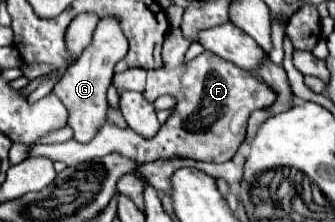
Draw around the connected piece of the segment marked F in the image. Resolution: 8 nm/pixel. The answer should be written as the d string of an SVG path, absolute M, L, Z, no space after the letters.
M171 28L165 36L163 44L163 58L165 66L159 70L147 72L147 86L145 86L145 100L155 102L159 96L173 96L177 104L173 106L167 122L161 126L157 136L145 140L133 130L121 130L113 124L103 124L97 136L81 144L77 140L67 140L63 144L43 146L33 144L29 148L31 156L45 156L53 162L63 162L67 166L83 164L97 156L107 156L109 152L123 152L123 156L133 158L137 164L145 164L157 158L193 158L203 162L227 162L237 152L239 144L245 138L247 118L253 110L267 108L275 100L275 92L259 78L251 76L249 72L229 64L229 60L221 60L221 56L213 56L213 52L205 50L201 56L191 60L187 66L183 62L183 54L187 52L187 40L181 36L179 28Z

